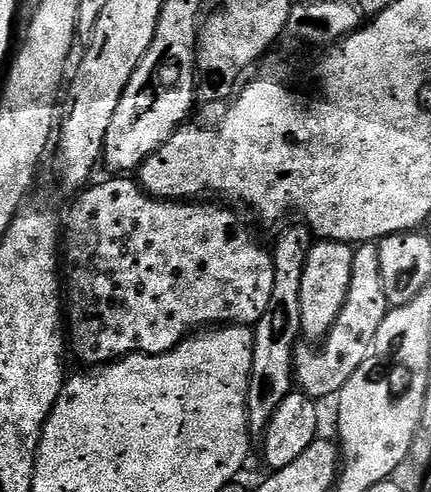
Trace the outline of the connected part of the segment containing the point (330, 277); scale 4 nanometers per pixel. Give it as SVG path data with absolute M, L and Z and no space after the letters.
M320 239L312 243L309 262L305 262L305 275L301 278L301 330L308 341L319 342L327 337L337 314L345 306L349 282L353 278L355 248L338 240Z

